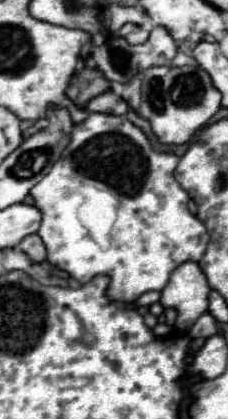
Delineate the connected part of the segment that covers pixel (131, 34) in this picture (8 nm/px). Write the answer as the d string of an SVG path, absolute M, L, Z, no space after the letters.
M125 24L119 32L117 32L119 38L125 38L127 42L131 44L143 44L147 38L149 38L149 32L141 26L135 26L135 24Z

